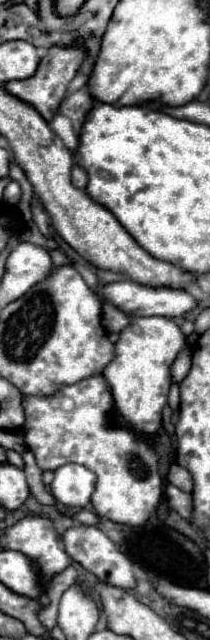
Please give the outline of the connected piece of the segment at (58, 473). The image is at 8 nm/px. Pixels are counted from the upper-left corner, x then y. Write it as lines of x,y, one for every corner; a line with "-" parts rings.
68,463
54,471
50,491
56,497
56,501
68,507
86,507
90,503
94,483
96,475
90,469
76,463

